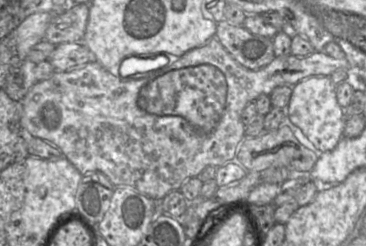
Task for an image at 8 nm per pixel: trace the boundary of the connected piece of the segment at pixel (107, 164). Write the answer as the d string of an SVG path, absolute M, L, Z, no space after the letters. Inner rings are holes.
M214 37L204 45L191 49L167 66L145 73L137 73L127 78L113 75L105 69L97 60L67 71L56 71L50 78L37 81L24 96L21 102L21 117L19 135L28 144L34 137L45 139L57 146L82 174L102 172L113 185L127 185L135 188L149 198L161 201L169 192L180 189L181 185L191 177L197 177L207 166L220 167L230 161L234 161L238 147L245 137L245 124L241 120L241 114L248 103L254 102L261 94L270 93L279 86L294 86L300 81L314 76L330 76L338 69L350 69L346 58L336 59L323 51L315 51L306 57L293 55L275 57L267 66L251 70L238 63L223 45Z

